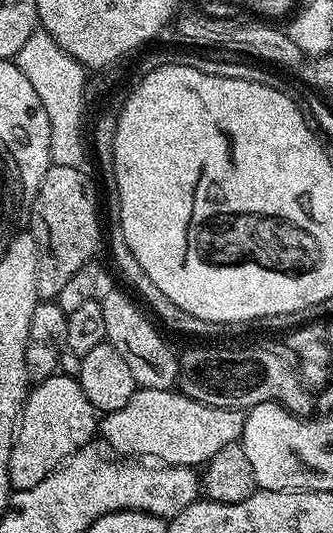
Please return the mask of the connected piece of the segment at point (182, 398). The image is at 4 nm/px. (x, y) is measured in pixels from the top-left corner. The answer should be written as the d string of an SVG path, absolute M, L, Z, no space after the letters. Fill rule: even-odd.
M139 387L120 411L112 411L101 418L100 437L118 452L115 454L126 459L146 458L162 465L202 467L216 451L241 438L243 420L244 413L240 409L212 407L174 389Z

